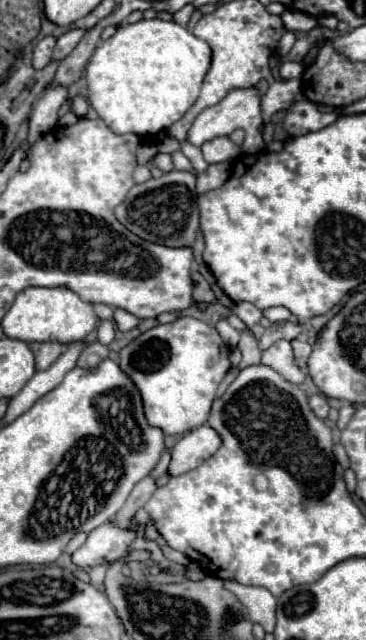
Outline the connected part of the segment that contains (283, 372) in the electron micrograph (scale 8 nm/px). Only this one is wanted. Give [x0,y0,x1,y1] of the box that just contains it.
[261,341,307,385]

